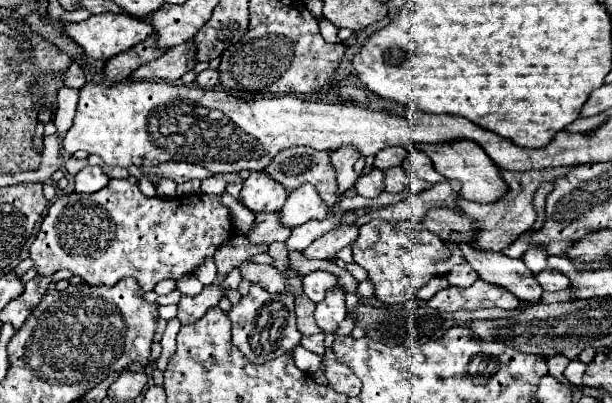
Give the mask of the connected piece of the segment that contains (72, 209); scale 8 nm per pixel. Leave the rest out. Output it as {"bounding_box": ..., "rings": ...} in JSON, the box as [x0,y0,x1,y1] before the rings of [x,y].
{"bounding_box":[30,177,232,291],"rings":[[[136,177],[112,179],[104,189],[92,195],[68,193],[58,197],[40,225],[40,231],[30,245],[30,257],[38,267],[38,275],[54,275],[60,269],[70,269],[88,285],[114,285],[120,279],[134,277],[142,291],[152,291],[164,279],[180,279],[194,273],[214,251],[232,237],[230,211],[220,203],[220,195],[182,195],[174,199],[144,197]]]}

